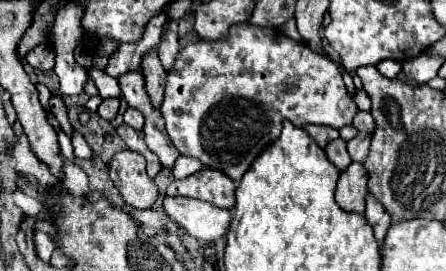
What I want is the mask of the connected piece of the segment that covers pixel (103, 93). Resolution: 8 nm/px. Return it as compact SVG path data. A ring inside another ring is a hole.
M92 69L90 75L92 75L92 79L94 79L94 83L96 83L96 89L98 89L98 95L100 95L102 99L106 99L106 97L120 97L116 79L112 79L110 75L106 75L106 73L100 71L100 69Z

